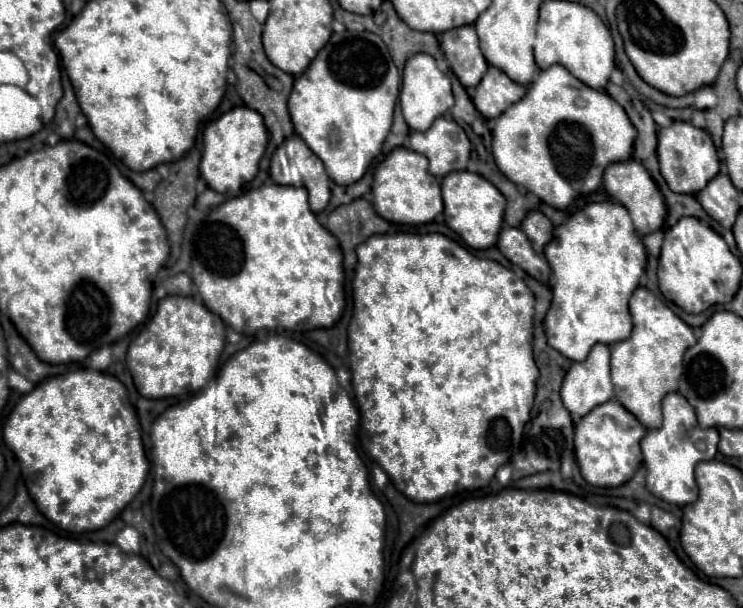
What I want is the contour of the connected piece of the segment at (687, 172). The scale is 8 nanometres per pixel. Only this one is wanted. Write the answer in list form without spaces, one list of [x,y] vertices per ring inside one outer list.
[[[672,122],[672,126],[658,130],[658,160],[662,178],[676,194],[698,194],[718,174],[720,168],[716,146],[710,134],[692,126],[690,122]]]

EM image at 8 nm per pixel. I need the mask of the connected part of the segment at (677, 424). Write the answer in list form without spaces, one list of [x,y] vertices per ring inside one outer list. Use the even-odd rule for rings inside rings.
[[[678,392],[664,396],[662,412],[664,412],[662,428],[648,430],[646,436],[642,438],[646,486],[654,496],[670,504],[686,506],[698,498],[698,488],[694,480],[696,464],[704,460],[712,460],[718,452],[718,430],[716,428],[702,430],[696,422],[694,408]]]

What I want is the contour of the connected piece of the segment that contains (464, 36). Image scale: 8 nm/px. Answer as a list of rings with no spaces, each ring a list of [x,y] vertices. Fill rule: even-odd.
[[[460,26],[442,32],[440,46],[452,66],[452,72],[458,76],[464,88],[474,88],[480,84],[484,72],[488,70],[488,62],[480,52],[474,26]]]

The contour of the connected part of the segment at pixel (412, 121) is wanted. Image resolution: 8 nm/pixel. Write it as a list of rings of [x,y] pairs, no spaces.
[[[414,54],[406,62],[399,99],[406,124],[410,126],[410,130],[420,130],[420,132],[428,130],[430,124],[436,118],[444,116],[452,108],[452,104],[454,104],[450,78],[444,72],[440,72],[436,60],[430,54]]]

